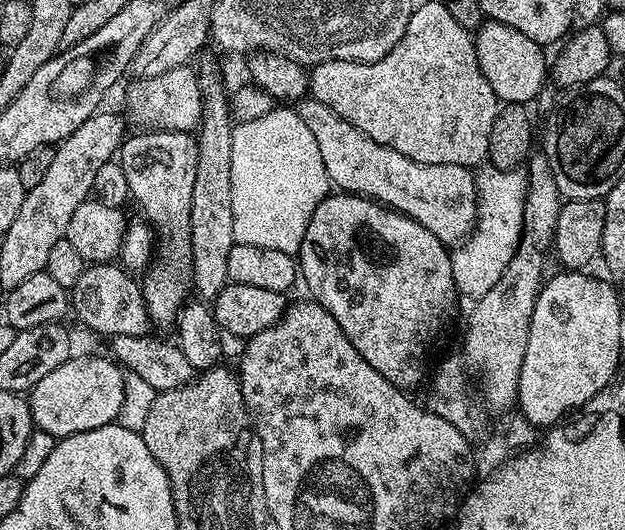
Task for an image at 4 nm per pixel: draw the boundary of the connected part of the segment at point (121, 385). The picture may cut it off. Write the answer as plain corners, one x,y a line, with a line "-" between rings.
72,356
63,366
48,372
40,384
33,386
28,391
28,401
35,427
57,440
76,432
111,425
125,402
125,377
123,367
107,358

